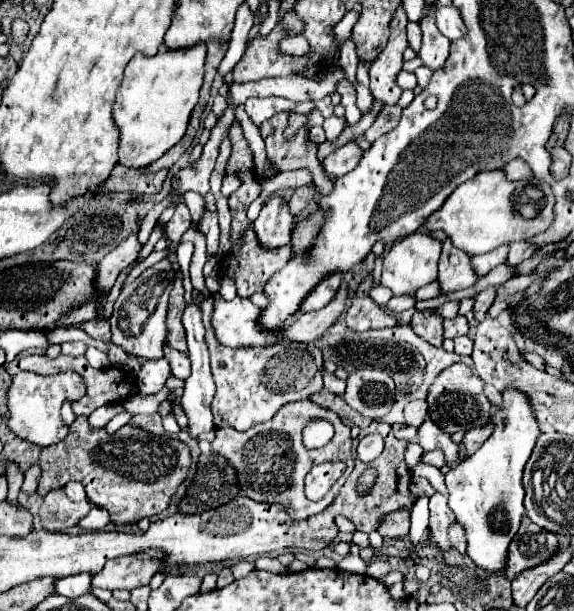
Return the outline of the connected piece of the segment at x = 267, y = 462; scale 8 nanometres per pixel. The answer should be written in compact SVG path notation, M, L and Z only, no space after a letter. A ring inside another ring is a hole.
M312 401L288 403L272 417L272 421L266 421L264 425L254 425L250 431L232 431L232 427L216 429L216 439L212 441L212 451L224 455L232 463L232 467L236 467L236 471L240 475L240 487L244 487L246 497L250 497L254 501L280 503L286 507L286 511L292 515L292 519L308 519L308 517L324 511L338 495L340 487L344 485L355 466L350 429L340 421L338 415L314 405ZM312 419L326 419L334 425L334 437L320 449L306 449L302 443L302 429ZM326 461L344 461L346 471L321 500L310 501L304 495L302 481L314 465L326 463Z

